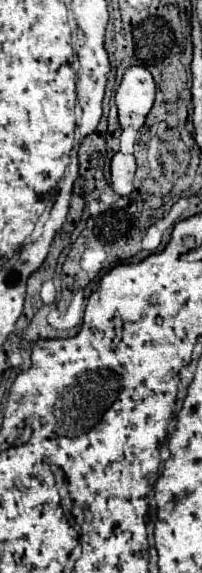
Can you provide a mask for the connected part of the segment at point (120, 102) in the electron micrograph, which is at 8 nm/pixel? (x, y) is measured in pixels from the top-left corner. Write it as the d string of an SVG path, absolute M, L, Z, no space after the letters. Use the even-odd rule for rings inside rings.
M143 66L129 68L115 92L119 126L140 129L153 106L153 100L155 100L155 82L151 72Z

